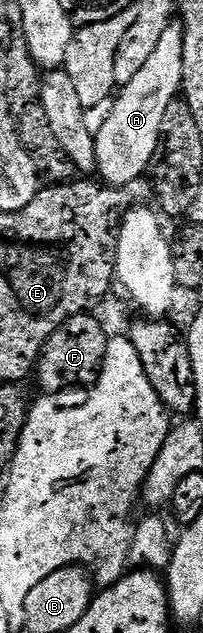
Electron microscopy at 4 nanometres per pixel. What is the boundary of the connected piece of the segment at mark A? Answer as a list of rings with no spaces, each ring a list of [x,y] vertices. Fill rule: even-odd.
[[[172,22],[161,34],[145,66],[141,66],[141,70],[137,70],[137,74],[118,89],[111,113],[104,118],[99,132],[97,128],[94,133],[95,166],[98,175],[103,175],[108,185],[131,184],[144,175],[143,171],[146,173],[152,167],[161,148],[161,120],[183,87],[182,53],[183,25]]]

